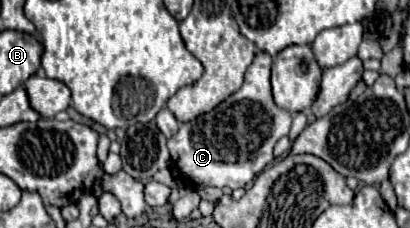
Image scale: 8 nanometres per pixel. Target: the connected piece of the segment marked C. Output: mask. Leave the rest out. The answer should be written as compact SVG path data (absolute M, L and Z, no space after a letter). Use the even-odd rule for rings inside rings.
M256 54L238 92L234 92L220 106L208 114L202 114L194 122L180 124L178 134L168 140L172 162L192 188L244 188L274 160L272 148L282 136L288 136L292 116L288 110L278 108L272 100L270 66L272 60L268 54Z

